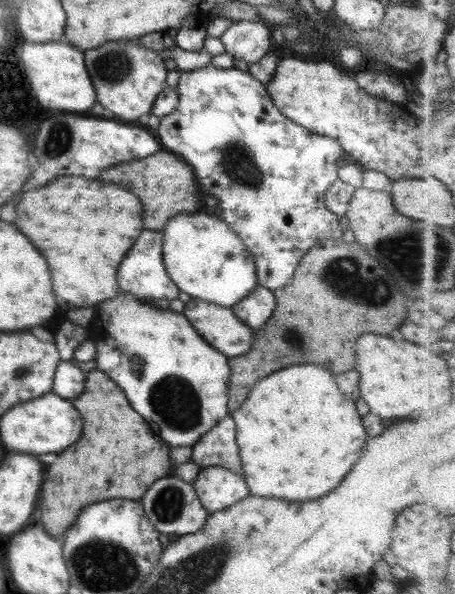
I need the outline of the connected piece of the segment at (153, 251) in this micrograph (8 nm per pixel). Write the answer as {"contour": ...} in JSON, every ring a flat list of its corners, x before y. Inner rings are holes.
{"contour":[[142,231,142,235,136,239,136,243,126,253,126,257,122,259,122,263,118,267,118,273,116,273,116,283,118,283,120,292,126,292,130,296,149,302,158,299,166,299,170,302,177,299,179,289,168,279,162,264,160,237,162,237,162,233]]}

